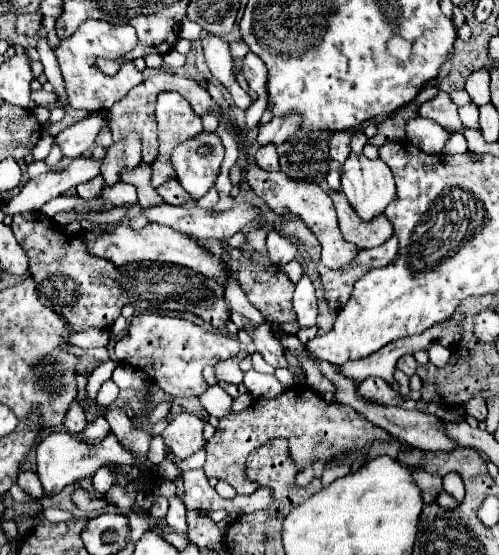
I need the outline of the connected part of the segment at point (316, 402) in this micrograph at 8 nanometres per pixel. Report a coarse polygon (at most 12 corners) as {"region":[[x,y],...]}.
{"region":[[286,389],[220,419],[204,471],[238,495],[252,449],[288,441],[298,471],[394,441],[352,407]]}

